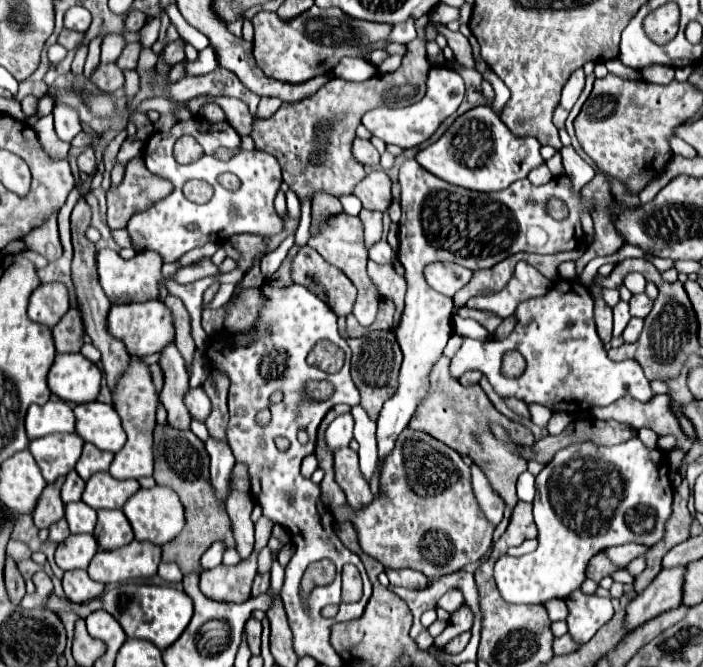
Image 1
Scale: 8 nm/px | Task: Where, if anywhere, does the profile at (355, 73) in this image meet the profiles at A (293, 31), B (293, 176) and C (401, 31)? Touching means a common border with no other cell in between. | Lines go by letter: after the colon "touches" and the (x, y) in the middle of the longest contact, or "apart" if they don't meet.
A: touches (347, 57)
B: touches (351, 80)
C: apart

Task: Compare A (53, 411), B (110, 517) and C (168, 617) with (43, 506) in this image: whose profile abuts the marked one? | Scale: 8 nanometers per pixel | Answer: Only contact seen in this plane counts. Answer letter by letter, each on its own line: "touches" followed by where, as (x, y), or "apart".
A: apart
B: apart
C: apart

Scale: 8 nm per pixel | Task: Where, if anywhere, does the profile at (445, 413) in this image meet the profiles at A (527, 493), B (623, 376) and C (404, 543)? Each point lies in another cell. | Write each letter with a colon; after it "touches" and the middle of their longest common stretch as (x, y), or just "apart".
A: touches (516, 483)
B: touches (450, 371)
C: touches (436, 440)

